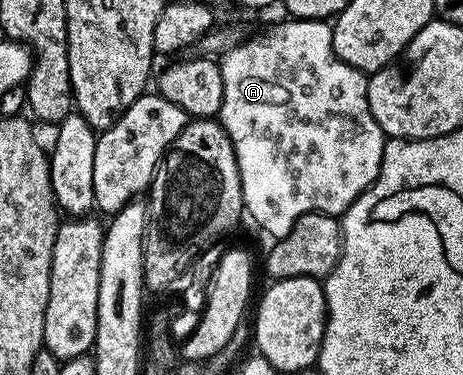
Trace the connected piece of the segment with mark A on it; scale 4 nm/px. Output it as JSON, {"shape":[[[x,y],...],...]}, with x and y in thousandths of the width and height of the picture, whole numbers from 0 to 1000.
{"shape":[[[616,48],[609,64],[575,80],[549,107],[523,104],[521,115],[495,131],[475,152],[477,205],[482,208],[482,272],[473,301],[473,328],[490,347],[503,381],[503,408],[512,424],[512,451],[521,467],[521,541],[533,576],[540,576],[577,627],[605,635],[629,624],[629,603],[654,571],[695,565],[708,576],[734,579],[810,485],[823,451],[823,424],[832,397],[834,357],[810,325],[793,272],[797,219],[790,195],[758,179],[724,144],[719,80],[700,53],[644,53]]]}

